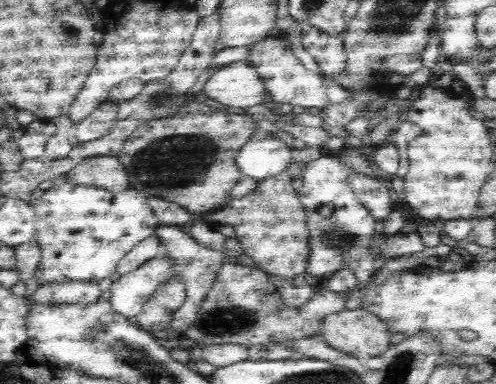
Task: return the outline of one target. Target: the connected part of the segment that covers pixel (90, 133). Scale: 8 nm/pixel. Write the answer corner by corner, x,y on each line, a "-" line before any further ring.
104,102
88,118
82,120
77,129
72,130
80,144
108,134
116,122
118,109
117,103

